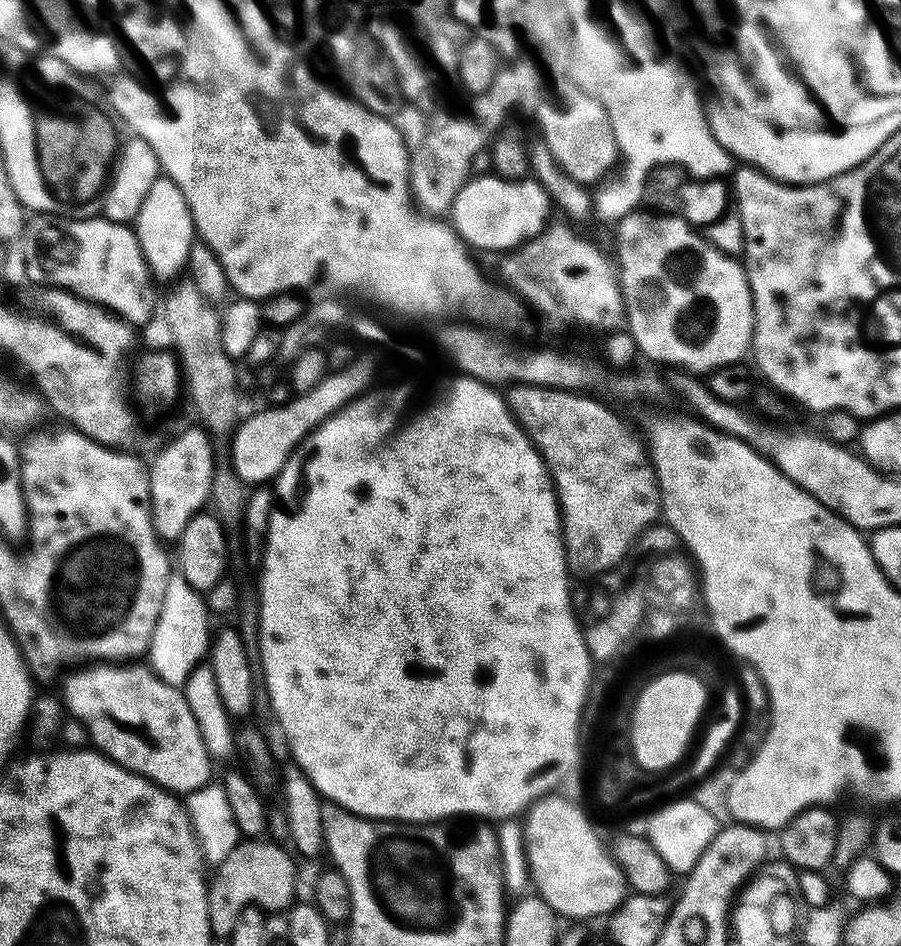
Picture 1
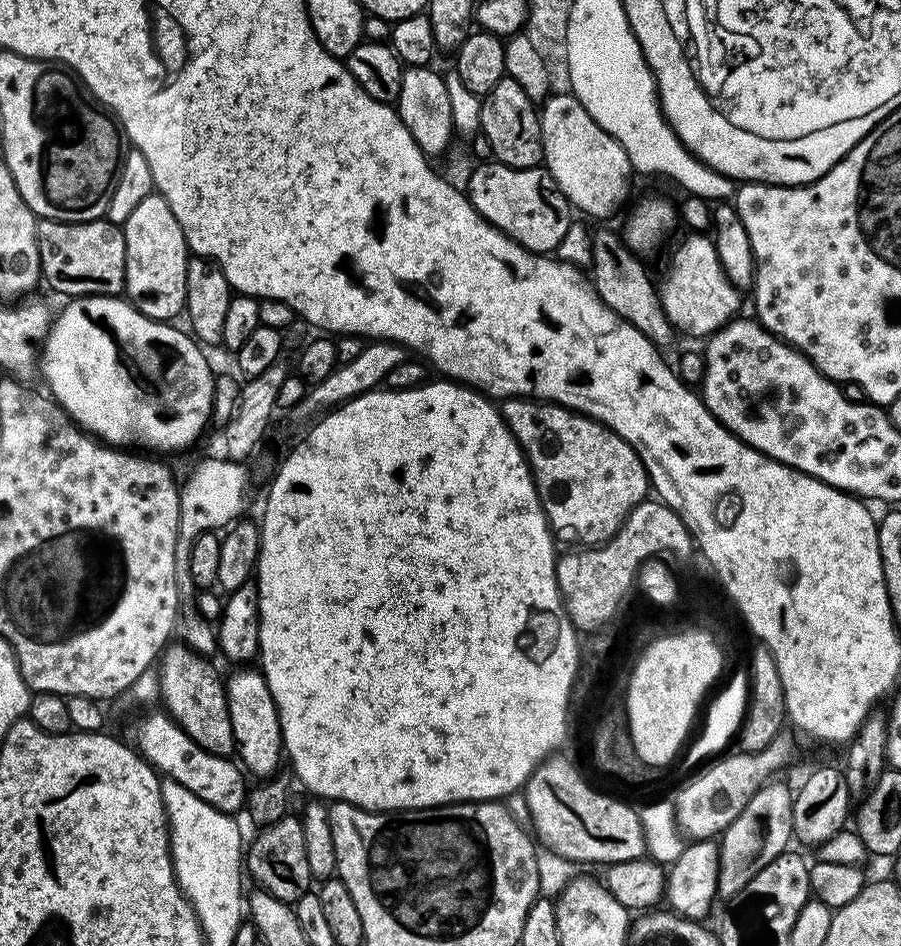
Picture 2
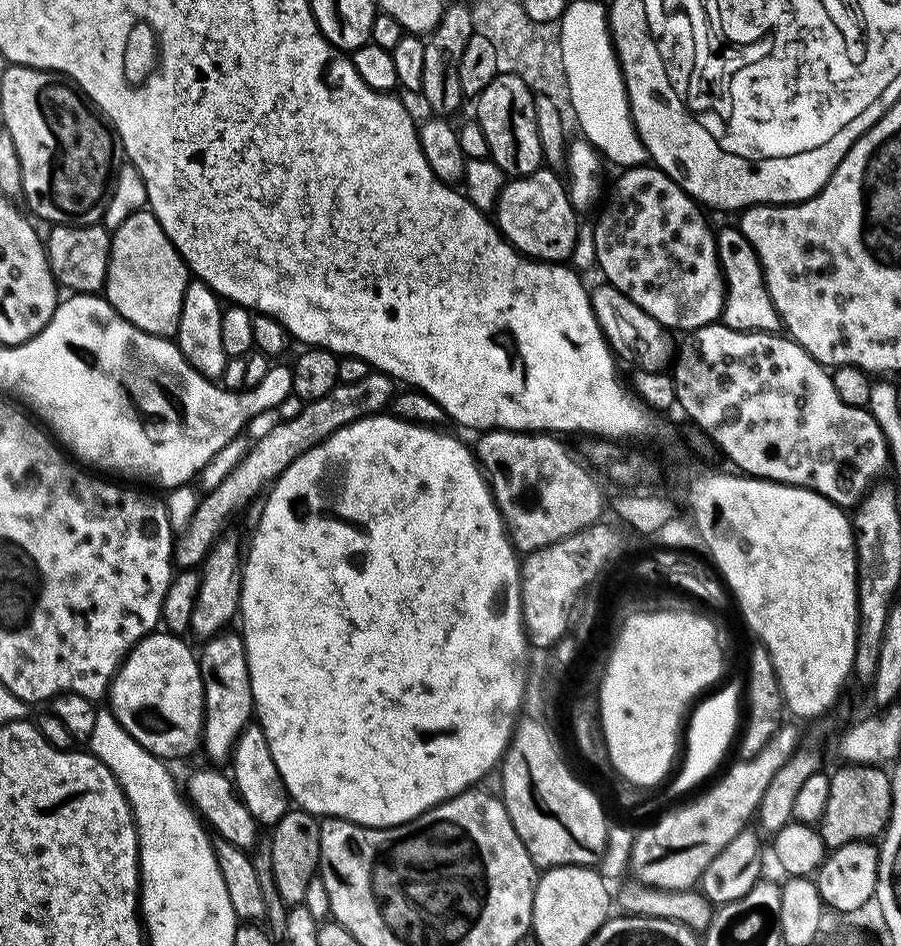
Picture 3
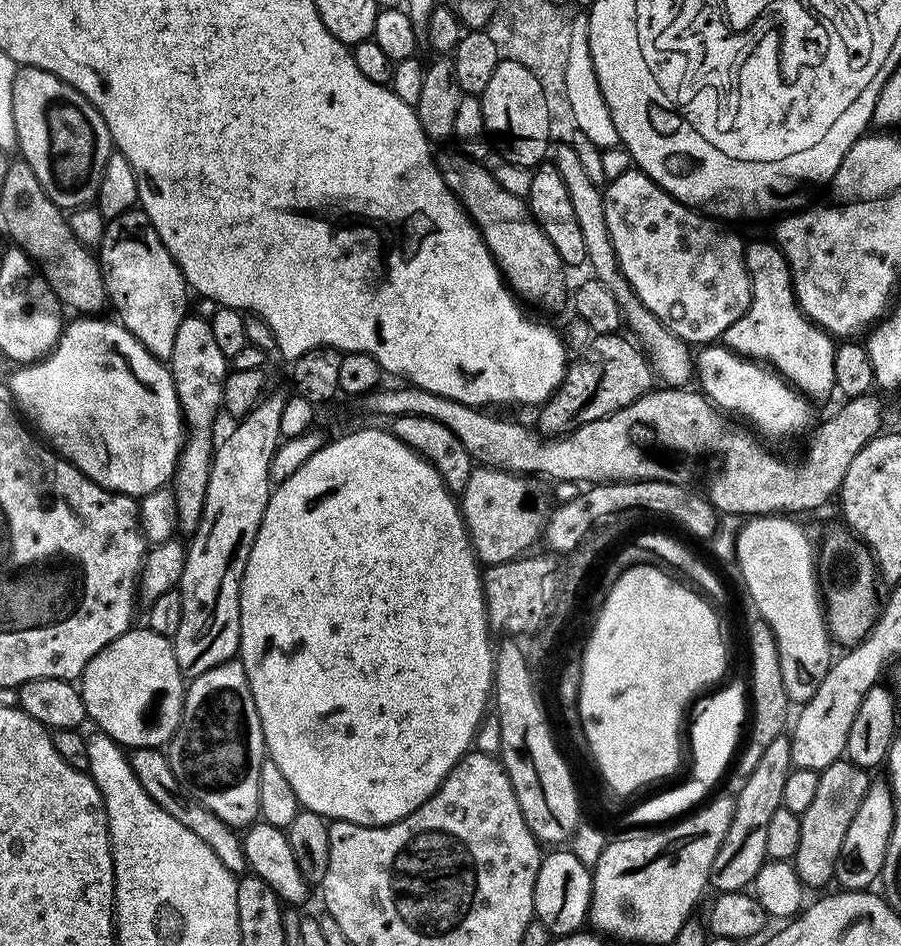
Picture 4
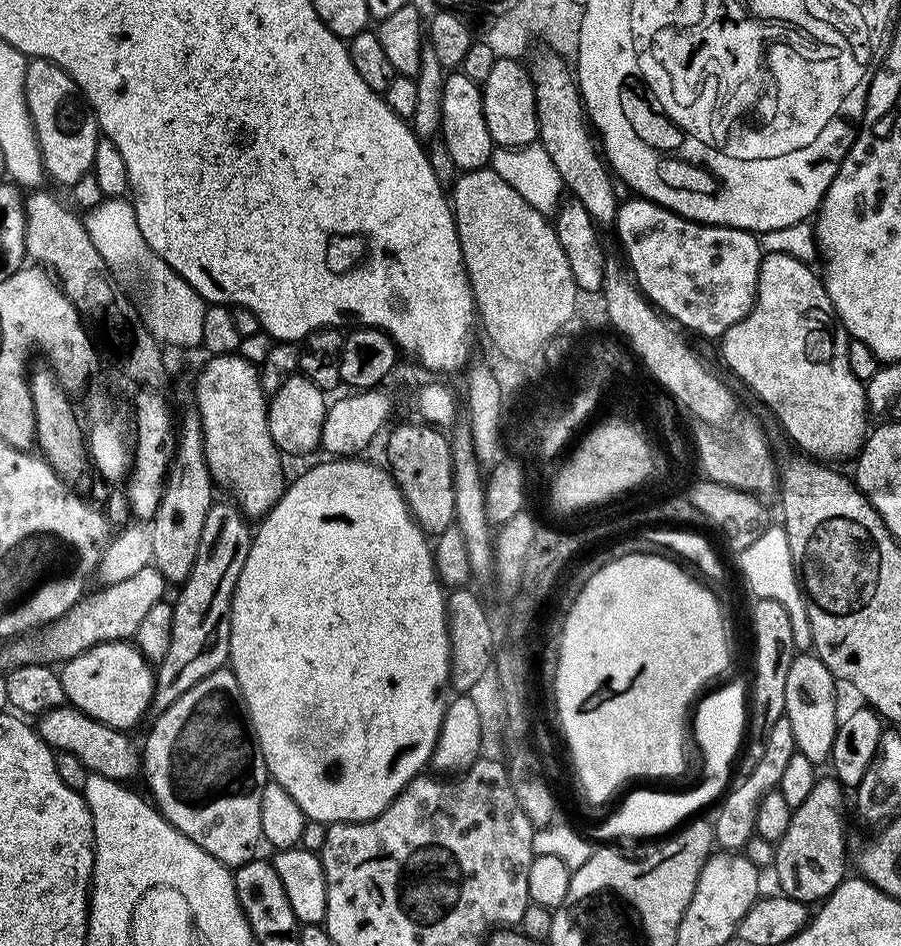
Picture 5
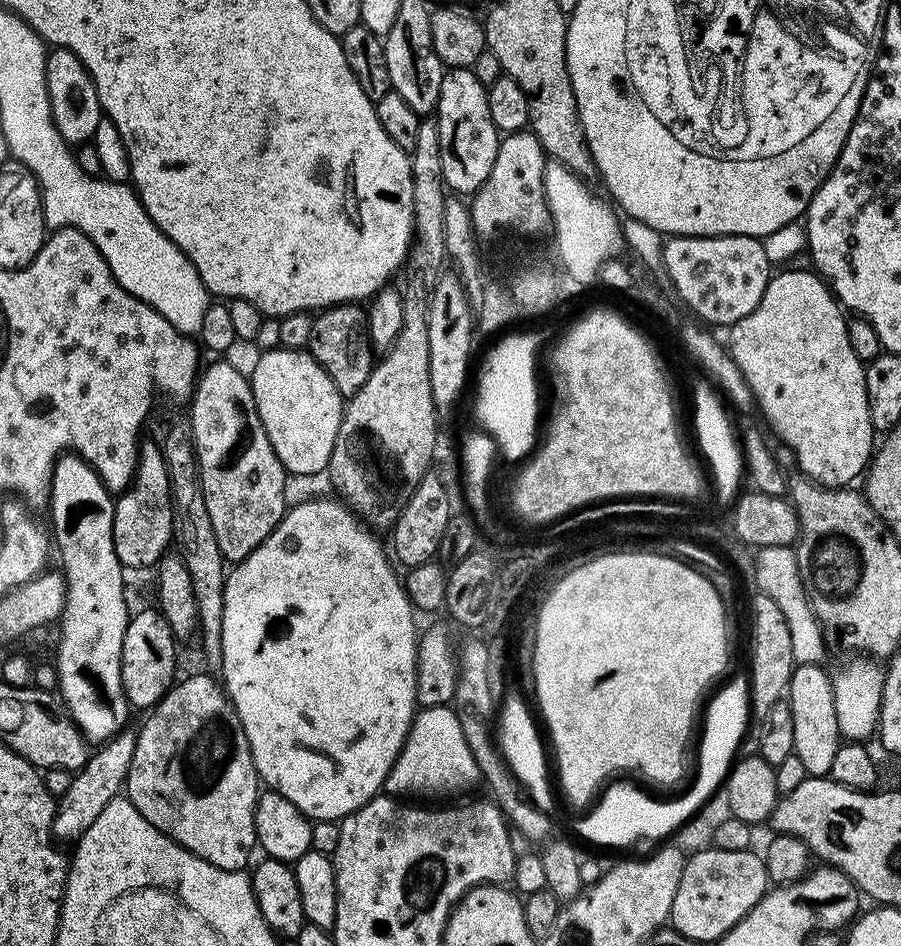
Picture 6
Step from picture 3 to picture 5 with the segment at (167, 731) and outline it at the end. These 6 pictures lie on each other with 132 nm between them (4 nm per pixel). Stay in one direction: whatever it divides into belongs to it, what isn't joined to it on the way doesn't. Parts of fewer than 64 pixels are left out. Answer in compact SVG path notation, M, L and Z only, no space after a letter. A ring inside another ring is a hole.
M115 640L114 642L106 642L105 644L99 644L94 646L90 650L86 650L82 654L78 654L74 658L65 660L63 664L59 665L58 671L60 673L60 681L62 682L62 690L64 691L65 701L71 707L76 708L80 712L85 712L90 718L94 718L98 722L102 722L106 726L111 728L118 728L121 730L132 730L132 727L143 718L144 715L149 715L152 706L152 695L154 694L154 686L156 685L156 677L154 675L153 665L141 654L135 643L125 642L123 640Z

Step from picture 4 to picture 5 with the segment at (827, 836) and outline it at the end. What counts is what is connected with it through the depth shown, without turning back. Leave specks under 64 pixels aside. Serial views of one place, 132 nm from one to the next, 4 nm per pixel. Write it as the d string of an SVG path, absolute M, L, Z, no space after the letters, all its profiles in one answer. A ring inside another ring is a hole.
M824 786L817 787L802 806L792 809L790 826L786 826L786 834L774 845L774 871L780 883L779 891L809 906L827 900L846 879L844 867L850 864L850 856L844 853L844 820L840 817L839 798L827 792Z

